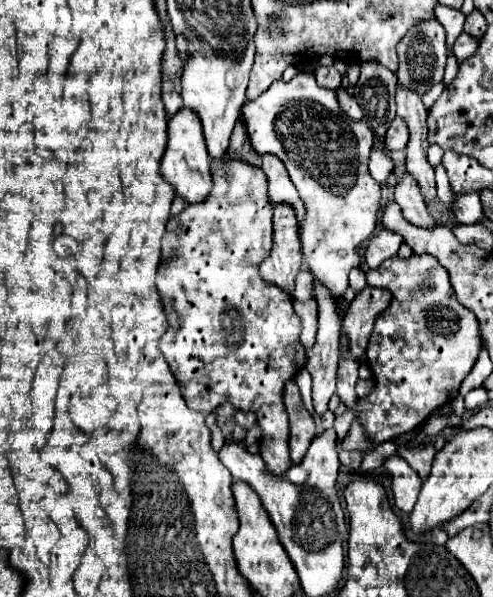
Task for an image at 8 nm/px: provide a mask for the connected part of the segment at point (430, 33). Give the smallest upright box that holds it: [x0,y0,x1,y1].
[397,19,447,93]

